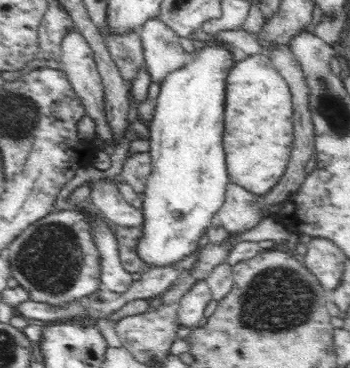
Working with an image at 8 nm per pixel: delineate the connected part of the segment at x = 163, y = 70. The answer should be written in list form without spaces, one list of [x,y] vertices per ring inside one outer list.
[[[159,17],[148,19],[138,27],[137,33],[143,46],[144,65],[151,81],[160,85],[166,75],[187,62],[188,54],[180,46],[180,37]]]

